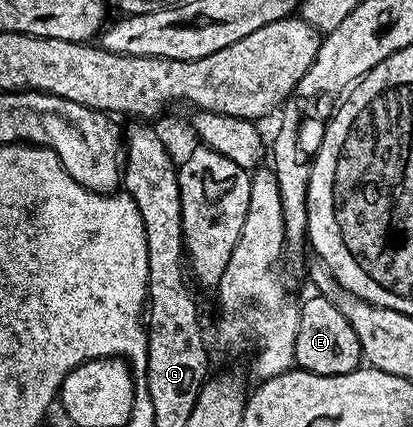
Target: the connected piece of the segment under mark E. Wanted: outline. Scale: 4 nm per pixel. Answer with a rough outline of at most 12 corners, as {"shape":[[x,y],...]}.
{"shape":[[319,296],[300,302],[295,365],[322,376],[357,369],[350,320]]}

